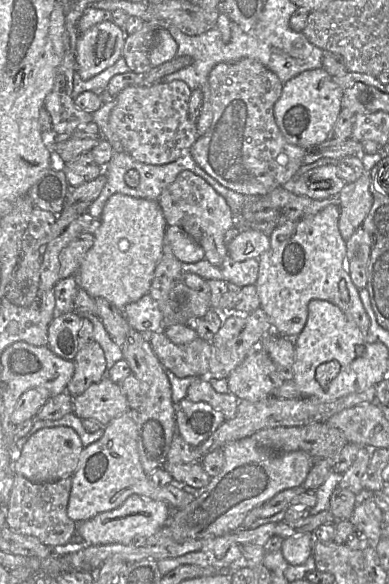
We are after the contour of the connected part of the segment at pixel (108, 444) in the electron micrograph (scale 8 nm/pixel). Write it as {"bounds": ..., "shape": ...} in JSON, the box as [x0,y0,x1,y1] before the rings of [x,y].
{"bounds":[67,412,195,523],"shape":[[[126,412],[106,425],[99,440],[83,448],[78,468],[72,475],[67,515],[75,523],[84,522],[100,513],[120,507],[133,494],[165,502],[172,510],[186,507],[195,498],[194,494],[177,483],[157,486],[151,481],[140,461],[134,414]]]}

